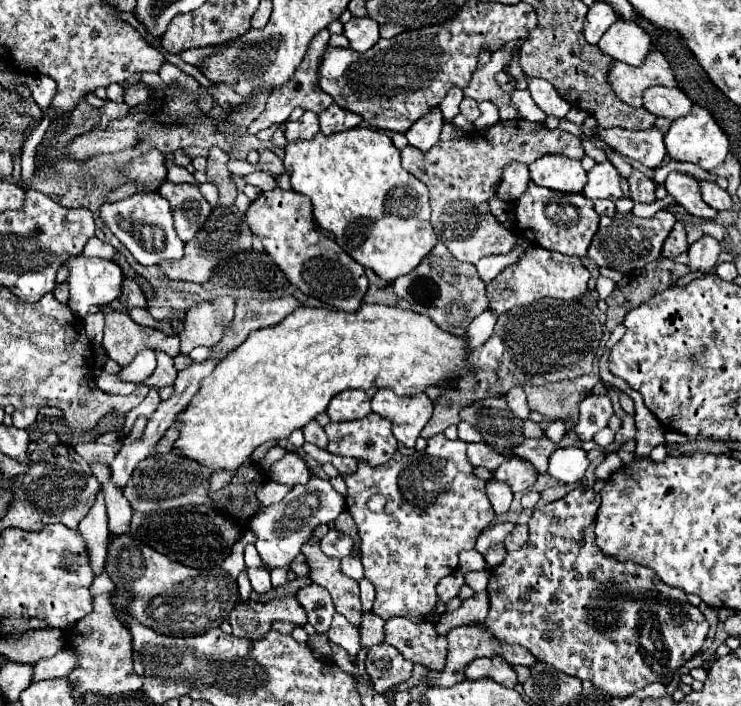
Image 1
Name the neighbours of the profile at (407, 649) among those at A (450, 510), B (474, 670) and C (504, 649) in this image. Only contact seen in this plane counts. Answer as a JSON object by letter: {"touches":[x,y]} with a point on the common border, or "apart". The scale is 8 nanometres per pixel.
{"A":{"touches":[405,617]},"B":"apart","C":{"touches":[446,657]}}

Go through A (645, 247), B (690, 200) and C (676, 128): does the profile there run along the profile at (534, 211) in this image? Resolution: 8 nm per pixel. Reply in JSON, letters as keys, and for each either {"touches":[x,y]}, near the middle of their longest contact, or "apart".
{"A":{"touches":[592,236]},"B":"apart","C":"apart"}

